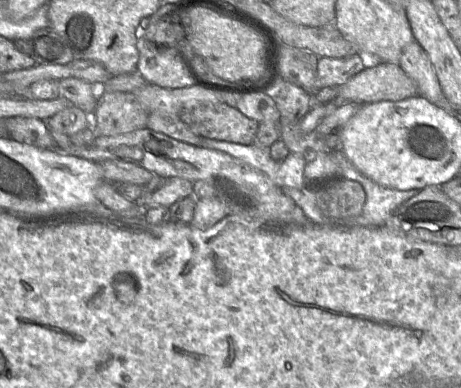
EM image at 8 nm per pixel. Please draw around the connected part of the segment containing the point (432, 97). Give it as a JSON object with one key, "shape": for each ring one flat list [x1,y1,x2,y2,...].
{"shape":[[417,41,403,48,398,64,416,83,418,95,433,104,445,98,429,56]]}

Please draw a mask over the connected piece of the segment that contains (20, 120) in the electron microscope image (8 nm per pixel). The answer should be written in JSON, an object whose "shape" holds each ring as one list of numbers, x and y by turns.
{"shape":[[9,117,5,121,9,138,16,142,55,149,55,141,45,121,28,117]]}

